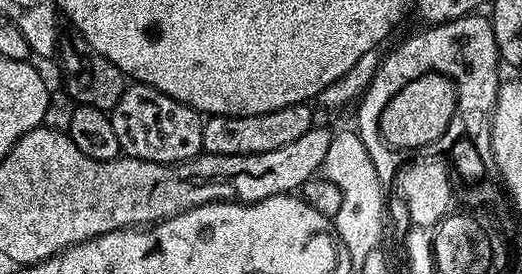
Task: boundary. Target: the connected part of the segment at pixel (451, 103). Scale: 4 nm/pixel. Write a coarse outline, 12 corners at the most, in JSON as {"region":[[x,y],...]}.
{"region":[[420,75],[380,115],[379,138],[394,149],[445,136],[458,86]]}

